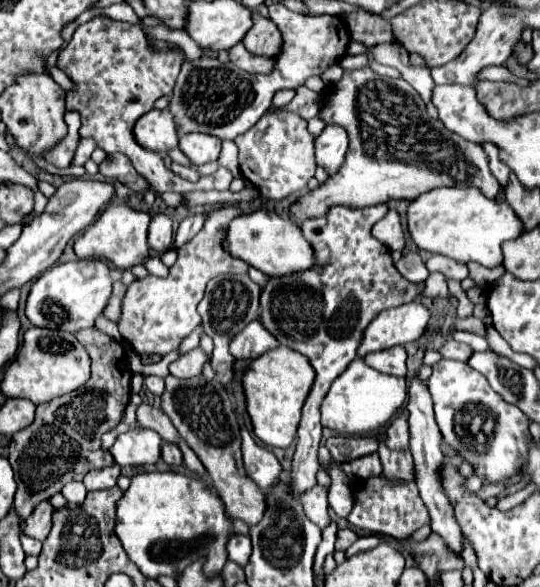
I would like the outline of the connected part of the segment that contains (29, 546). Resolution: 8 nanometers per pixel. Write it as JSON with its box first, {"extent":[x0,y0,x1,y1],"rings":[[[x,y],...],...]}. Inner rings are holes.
{"extent":[20,534,42,556],"rings":[[[20,534],[20,544],[26,554],[34,554],[34,556],[40,554],[40,548],[42,548],[40,540],[34,540],[34,538],[28,538],[26,534]]]}

